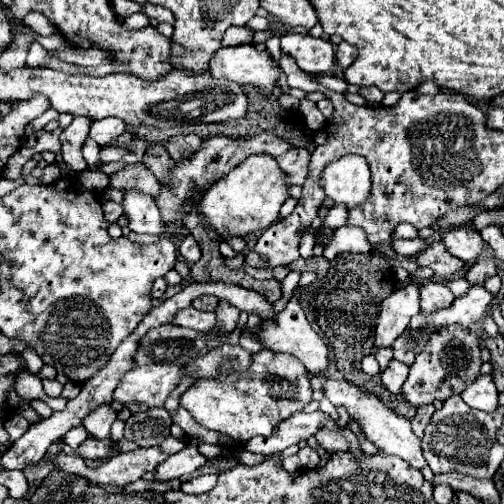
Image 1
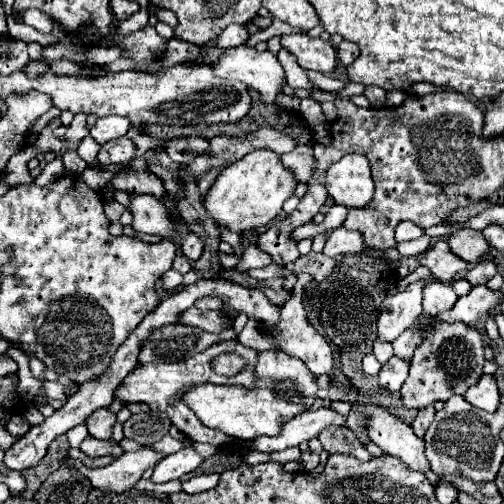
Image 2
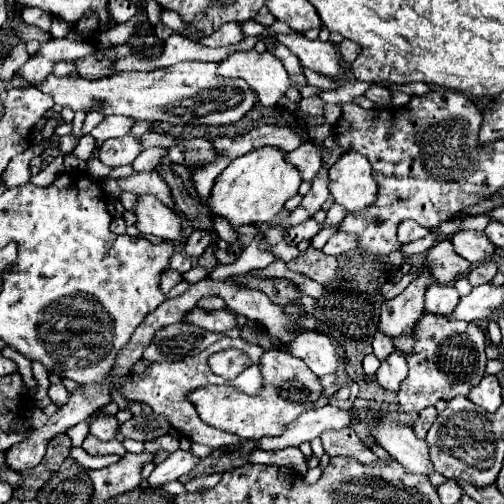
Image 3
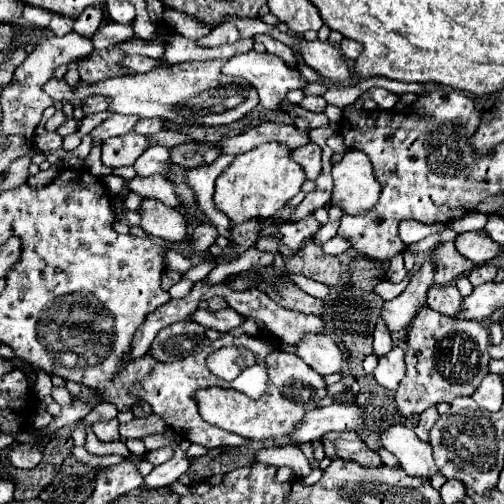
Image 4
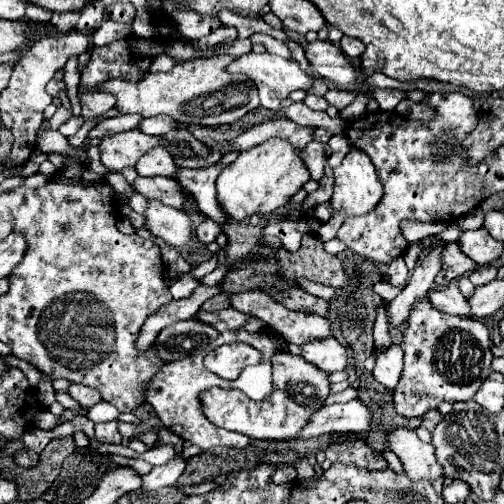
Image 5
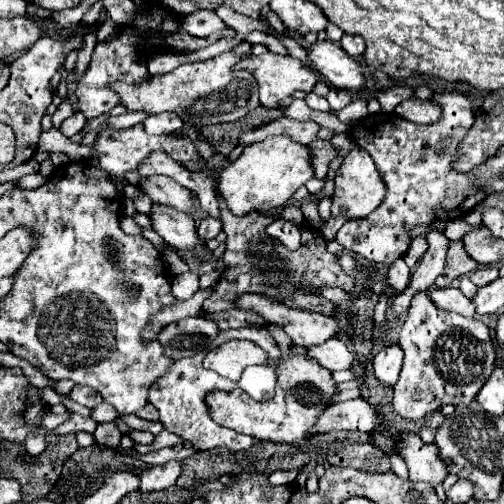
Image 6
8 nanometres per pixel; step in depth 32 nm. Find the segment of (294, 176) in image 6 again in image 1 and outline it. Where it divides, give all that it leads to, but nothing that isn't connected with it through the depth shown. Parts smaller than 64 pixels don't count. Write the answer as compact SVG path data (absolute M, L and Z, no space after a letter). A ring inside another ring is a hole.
M250 156L244 164L236 166L236 170L232 170L228 176L224 176L224 180L220 180L218 184L214 184L200 200L198 204L198 212L204 216L204 222L218 234L220 240L228 240L232 236L244 238L248 234L256 234L266 230L270 224L274 224L280 218L280 206L282 202L288 198L288 184L284 182L284 172L280 172L276 168L276 160L274 156Z

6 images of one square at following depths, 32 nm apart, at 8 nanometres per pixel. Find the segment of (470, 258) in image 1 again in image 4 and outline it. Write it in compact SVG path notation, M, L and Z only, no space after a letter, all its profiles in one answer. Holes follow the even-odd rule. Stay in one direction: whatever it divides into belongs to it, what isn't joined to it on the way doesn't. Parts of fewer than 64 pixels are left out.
M484 230L458 234L454 240L454 246L462 256L468 256L468 260L474 262L476 266L486 264L500 252L500 248L496 248L496 244L492 244L492 240L488 240L488 234Z

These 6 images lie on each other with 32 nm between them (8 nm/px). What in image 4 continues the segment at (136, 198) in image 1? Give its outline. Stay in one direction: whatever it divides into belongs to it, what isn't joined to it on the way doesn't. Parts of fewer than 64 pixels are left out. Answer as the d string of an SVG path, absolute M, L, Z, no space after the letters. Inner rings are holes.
M144 198L140 206L140 228L150 234L162 238L170 246L178 246L186 242L186 218L176 210L160 204L156 198Z

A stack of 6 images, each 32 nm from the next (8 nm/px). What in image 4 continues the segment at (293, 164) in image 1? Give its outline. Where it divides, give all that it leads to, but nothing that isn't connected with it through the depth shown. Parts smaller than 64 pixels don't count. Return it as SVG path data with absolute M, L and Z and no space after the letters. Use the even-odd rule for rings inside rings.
M308 142L292 152L292 160L298 162L306 174L306 180L316 180L316 176L322 172L322 150L318 144Z

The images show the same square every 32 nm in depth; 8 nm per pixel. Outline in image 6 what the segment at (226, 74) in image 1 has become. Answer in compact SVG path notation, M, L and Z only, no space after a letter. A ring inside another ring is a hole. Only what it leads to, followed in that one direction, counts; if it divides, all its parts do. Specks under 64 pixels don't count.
M266 52L262 56L248 54L232 70L248 70L260 88L260 104L266 108L280 108L278 104L296 90L312 92L318 76L304 68L290 56L276 56Z

